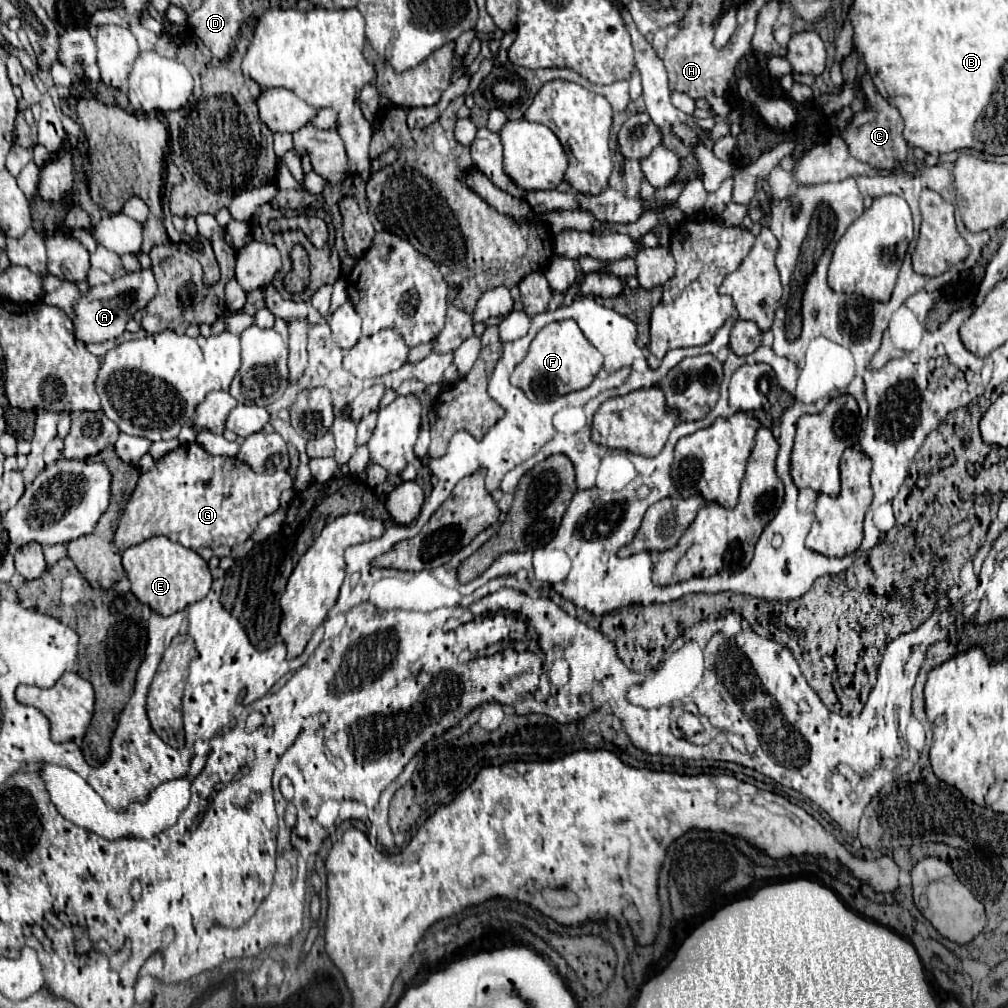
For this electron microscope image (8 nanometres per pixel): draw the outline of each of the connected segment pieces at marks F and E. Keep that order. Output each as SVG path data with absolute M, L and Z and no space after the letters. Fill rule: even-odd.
M565 319L549 323L537 333L537 337L529 347L527 357L515 367L511 383L523 389L523 393L531 401L543 403L549 399L557 399L565 393L589 387L595 375L601 371L601 367L603 367L603 355L587 341L587 337L573 319Z
M151 537L123 551L123 567L131 581L133 595L159 615L173 615L203 599L213 583L207 561L193 549L173 543L167 537Z

